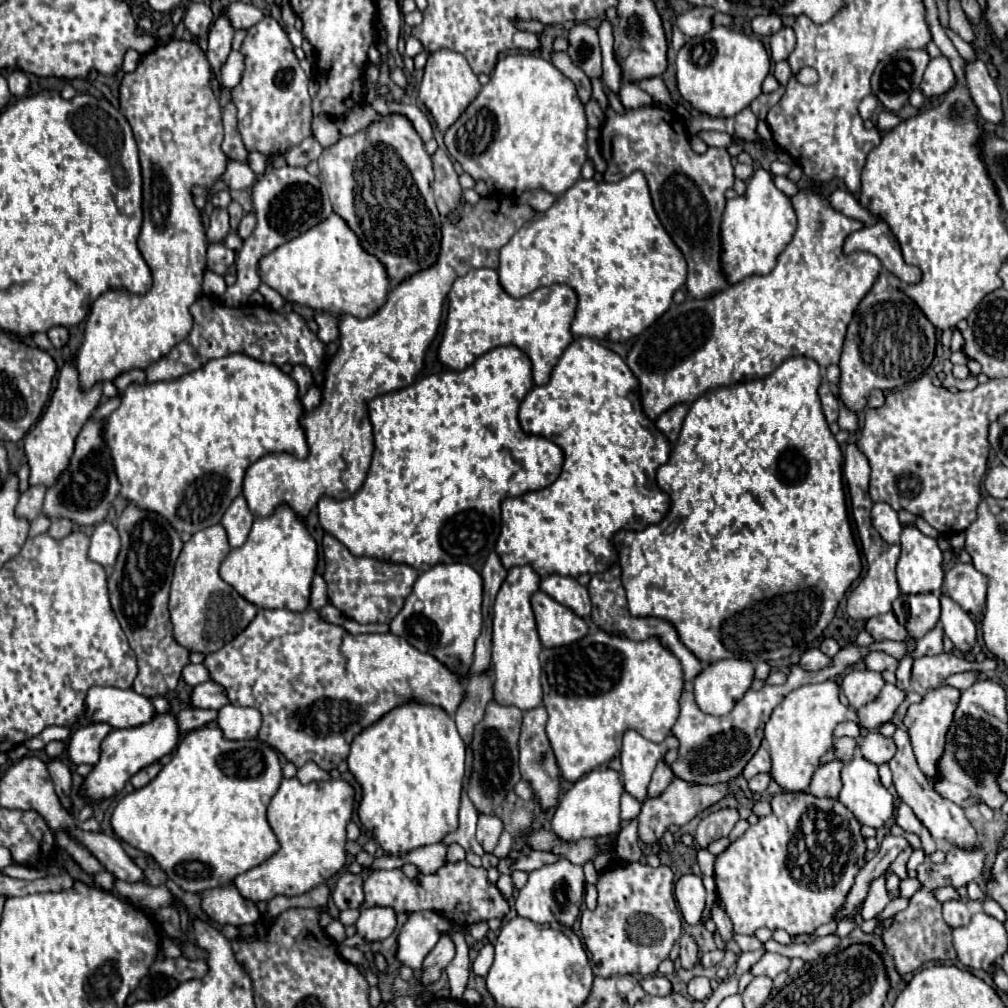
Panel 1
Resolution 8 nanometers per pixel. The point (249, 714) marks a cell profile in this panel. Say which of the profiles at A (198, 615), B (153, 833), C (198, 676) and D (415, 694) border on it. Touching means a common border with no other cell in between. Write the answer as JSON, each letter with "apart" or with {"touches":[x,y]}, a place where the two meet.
{"A":"apart","B":{"touches":[230,739]},"C":"apart","D":{"touches":[254,708]}}

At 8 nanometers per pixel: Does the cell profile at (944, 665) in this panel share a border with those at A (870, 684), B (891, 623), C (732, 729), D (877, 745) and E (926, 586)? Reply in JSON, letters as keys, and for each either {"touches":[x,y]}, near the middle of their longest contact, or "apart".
{"A":"apart","B":"apart","C":{"touches":[929,654]},"D":"apart","E":"apart"}

